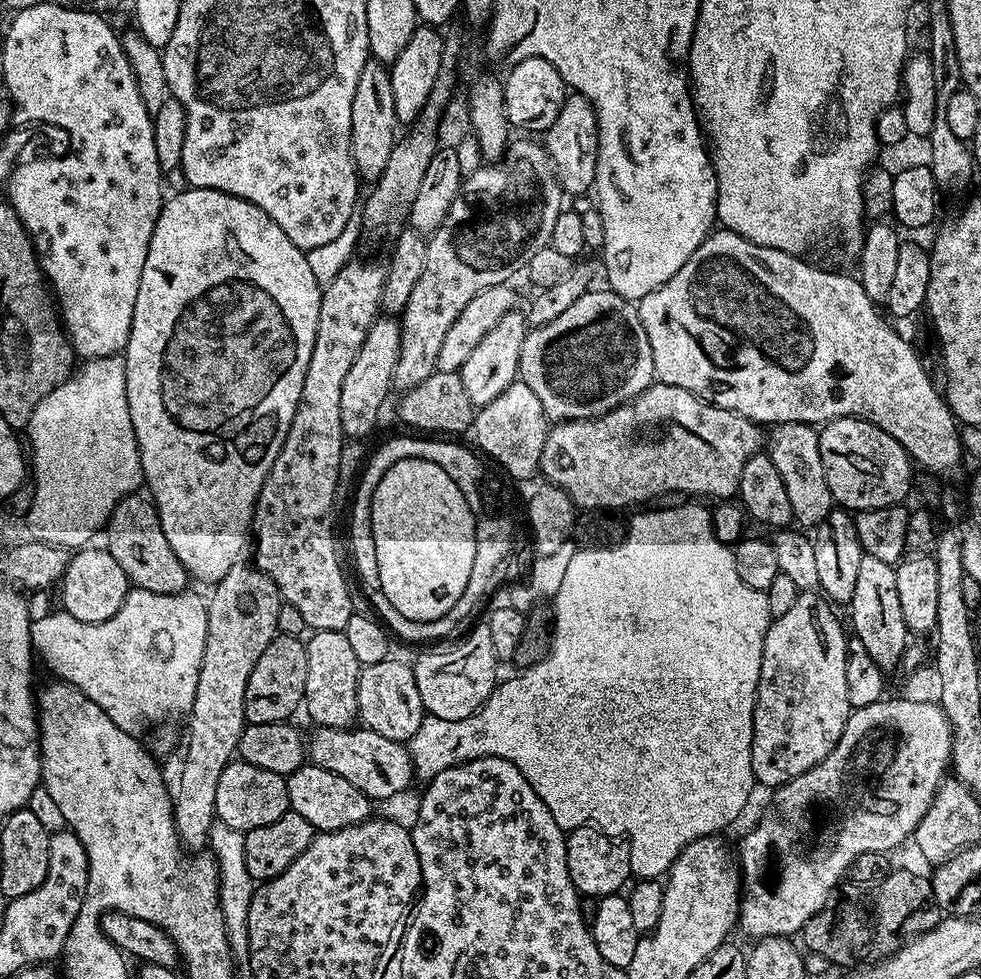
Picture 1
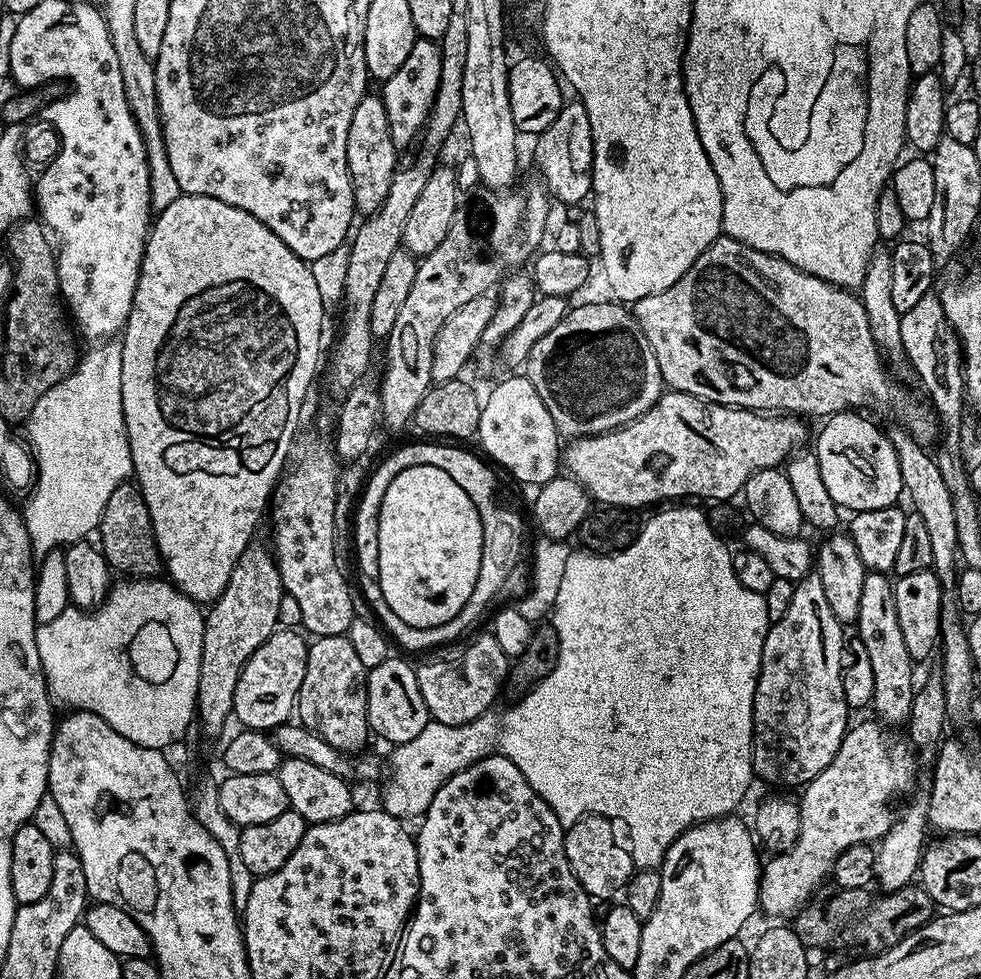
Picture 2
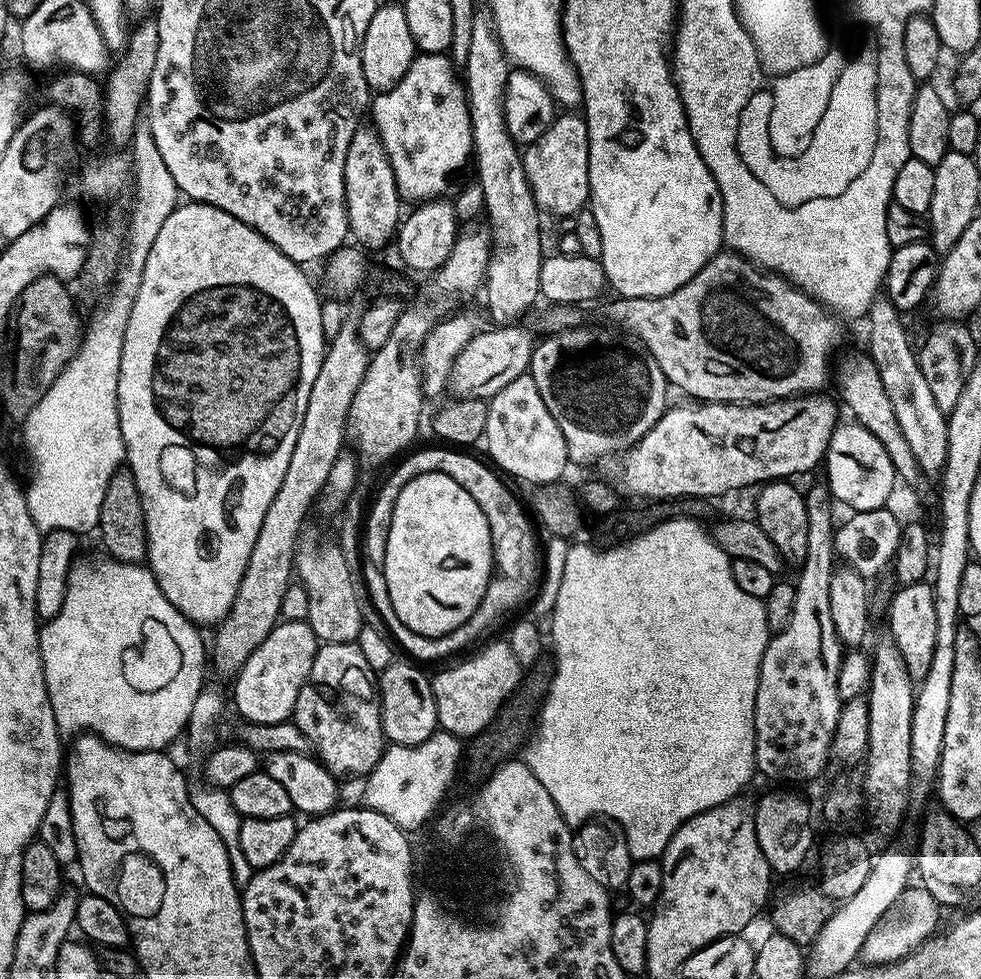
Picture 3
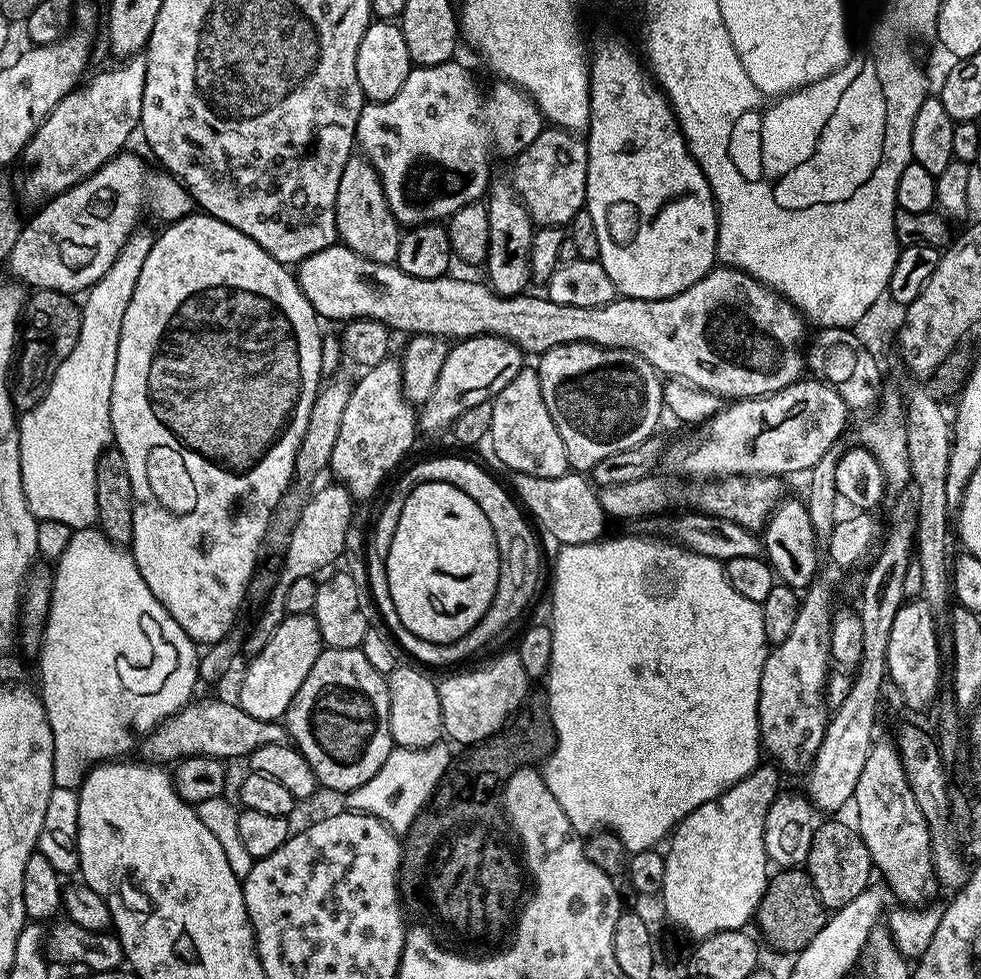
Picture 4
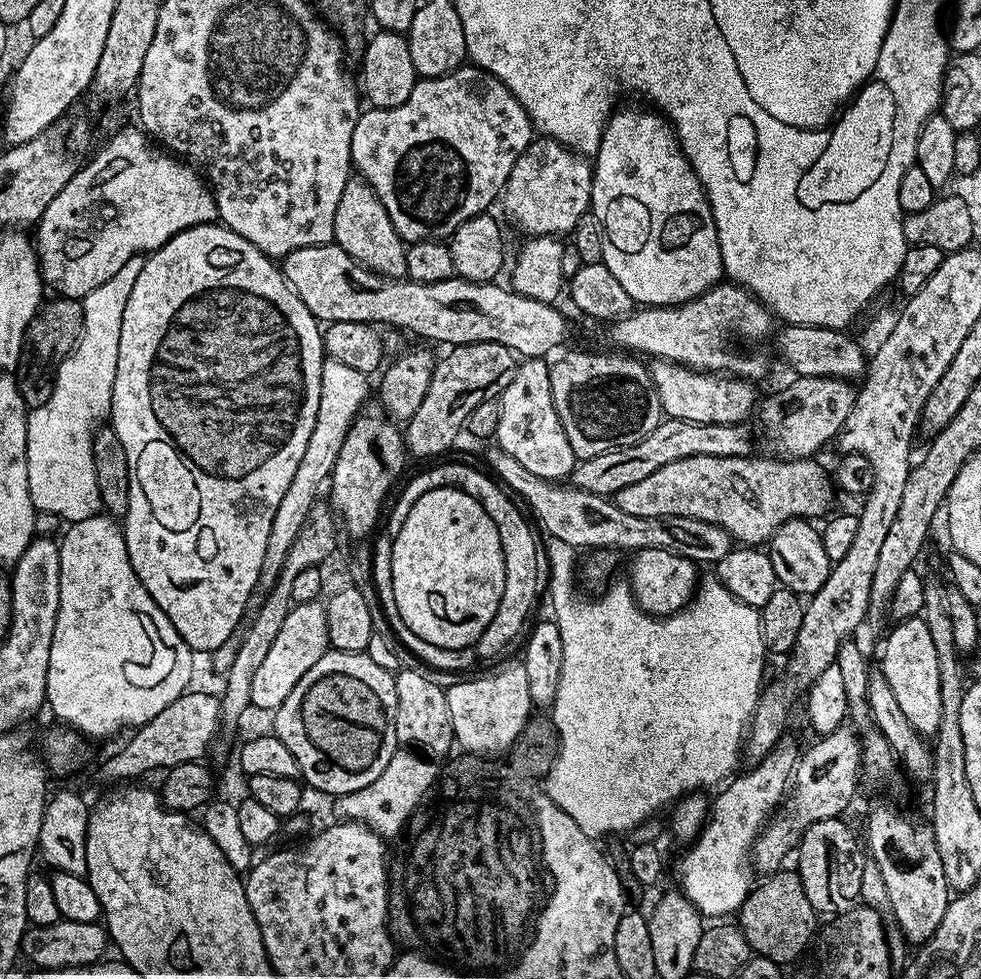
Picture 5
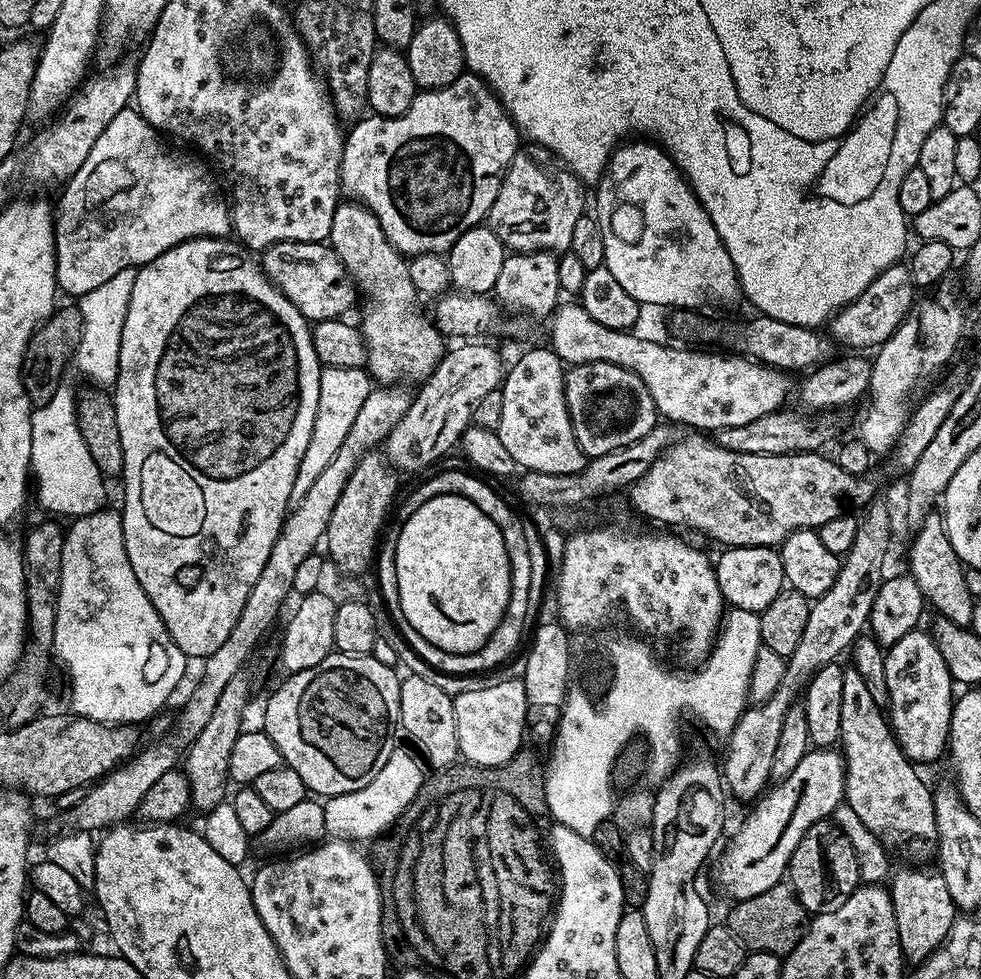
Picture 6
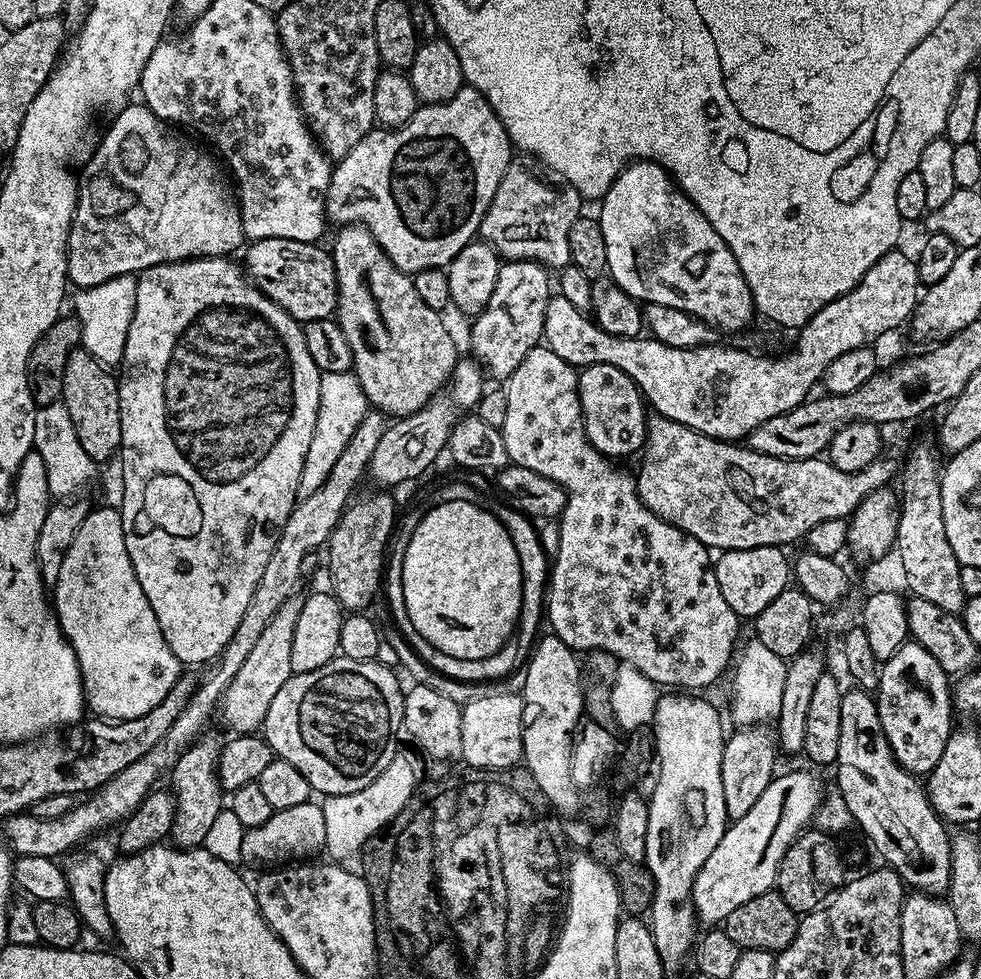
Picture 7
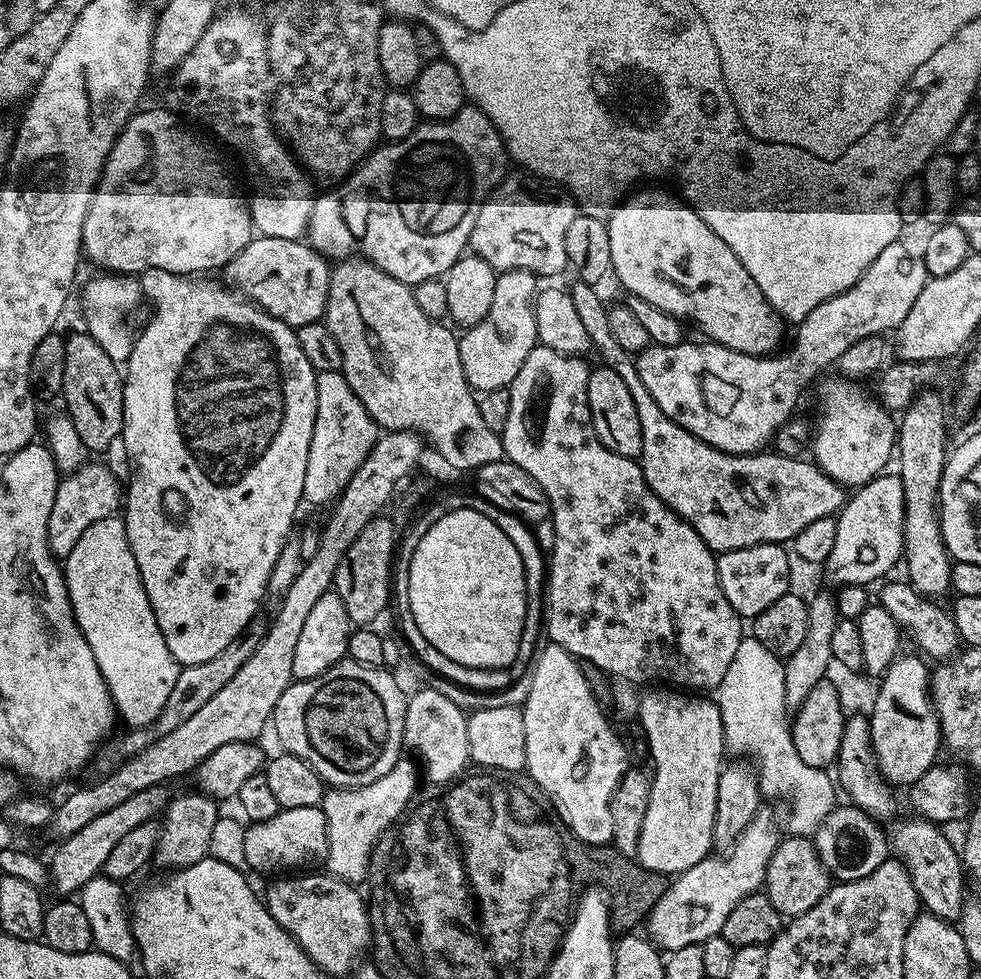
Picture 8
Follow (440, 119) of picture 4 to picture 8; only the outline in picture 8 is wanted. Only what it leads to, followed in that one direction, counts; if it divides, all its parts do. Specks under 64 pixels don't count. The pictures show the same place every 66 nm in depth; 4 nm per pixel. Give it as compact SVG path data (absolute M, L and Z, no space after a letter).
M465 106L458 110L456 114L443 122L424 122L416 127L409 137L392 143L384 142L372 149L364 157L362 163L353 171L347 180L335 185L325 196L317 195L312 202L312 213L308 219L308 230L306 233L307 243L321 256L332 262L347 260L353 255L357 248L359 255L368 260L378 270L390 274L390 278L398 278L398 282L409 286L418 284L428 284L433 280L439 280L450 271L451 267L465 255L468 248L470 230L474 230L474 218L478 218L478 210L484 205L489 195L496 191L501 180L505 179L504 160L506 161L506 149L504 139L500 132L492 125L488 115L475 106Z

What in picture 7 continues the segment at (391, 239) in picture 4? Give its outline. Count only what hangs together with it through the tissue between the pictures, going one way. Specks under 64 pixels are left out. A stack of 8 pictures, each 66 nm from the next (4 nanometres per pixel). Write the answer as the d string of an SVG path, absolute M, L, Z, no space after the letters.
M345 224L339 229L340 232L336 236L336 241L330 244L330 255L334 262L334 270L336 271L336 310L334 319L339 324L342 334L346 336L346 341L349 342L350 354L353 355L351 371L357 378L357 382L361 384L364 391L367 403L371 405L375 411L383 412L385 417L399 418L409 416L418 410L422 410L428 401L445 387L448 380L451 378L451 372L455 368L458 359L456 353L456 340L448 333L448 328L444 325L444 320L439 311L430 306L426 306L426 302L418 294L416 289L416 281L409 273L398 270L398 266L394 266L394 262L390 262L390 258L378 246L378 242L370 234L370 230L362 224Z

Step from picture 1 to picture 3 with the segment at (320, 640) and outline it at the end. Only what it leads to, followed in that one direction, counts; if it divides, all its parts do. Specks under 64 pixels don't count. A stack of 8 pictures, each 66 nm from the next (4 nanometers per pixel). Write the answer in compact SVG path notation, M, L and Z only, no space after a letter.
M321 643L317 647L314 666L310 666L310 674L298 694L296 708L292 711L291 719L298 730L308 739L311 751L333 776L337 778L343 778L343 776L367 777L372 767L379 762L386 747L386 741L380 717L378 688L374 683L373 673L369 671L366 659L362 656L357 643Z

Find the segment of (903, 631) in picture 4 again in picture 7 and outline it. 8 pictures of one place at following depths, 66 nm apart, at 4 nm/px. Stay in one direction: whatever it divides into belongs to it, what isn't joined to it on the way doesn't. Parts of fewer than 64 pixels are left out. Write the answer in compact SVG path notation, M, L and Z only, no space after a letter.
M906 643L898 650L898 654L894 654L894 658L883 661L880 670L880 687L874 699L878 706L878 718L882 722L882 730L886 734L886 742L890 742L894 758L906 771L913 774L927 774L934 770L934 766L938 766L938 758L942 758L942 750L946 750L946 742L954 731L952 694L949 676L944 673L942 666L938 666L934 654L930 654L930 650L926 650L921 644Z

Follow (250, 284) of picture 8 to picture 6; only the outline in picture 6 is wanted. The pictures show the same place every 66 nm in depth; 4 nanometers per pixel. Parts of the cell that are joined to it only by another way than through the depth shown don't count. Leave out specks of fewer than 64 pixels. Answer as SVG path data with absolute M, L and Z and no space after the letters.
M278 242L271 244L270 247L263 249L262 267L268 279L272 281L272 285L278 290L282 290L282 294L286 294L286 298L290 298L290 302L294 302L294 306L298 306L298 310L309 322L335 320L343 317L346 314L343 312L350 311L355 300L357 303L358 289L356 283L352 281L352 276L338 258L336 251L327 243Z

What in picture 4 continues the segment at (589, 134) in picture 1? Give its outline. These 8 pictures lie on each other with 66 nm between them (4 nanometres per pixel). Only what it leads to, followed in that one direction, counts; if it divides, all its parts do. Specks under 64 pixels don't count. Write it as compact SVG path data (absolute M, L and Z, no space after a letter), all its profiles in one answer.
M545 127L543 132L515 157L516 169L510 175L510 183L516 195L532 215L532 223L545 228L571 225L585 207L588 198L586 170L588 146L577 133L566 128Z

